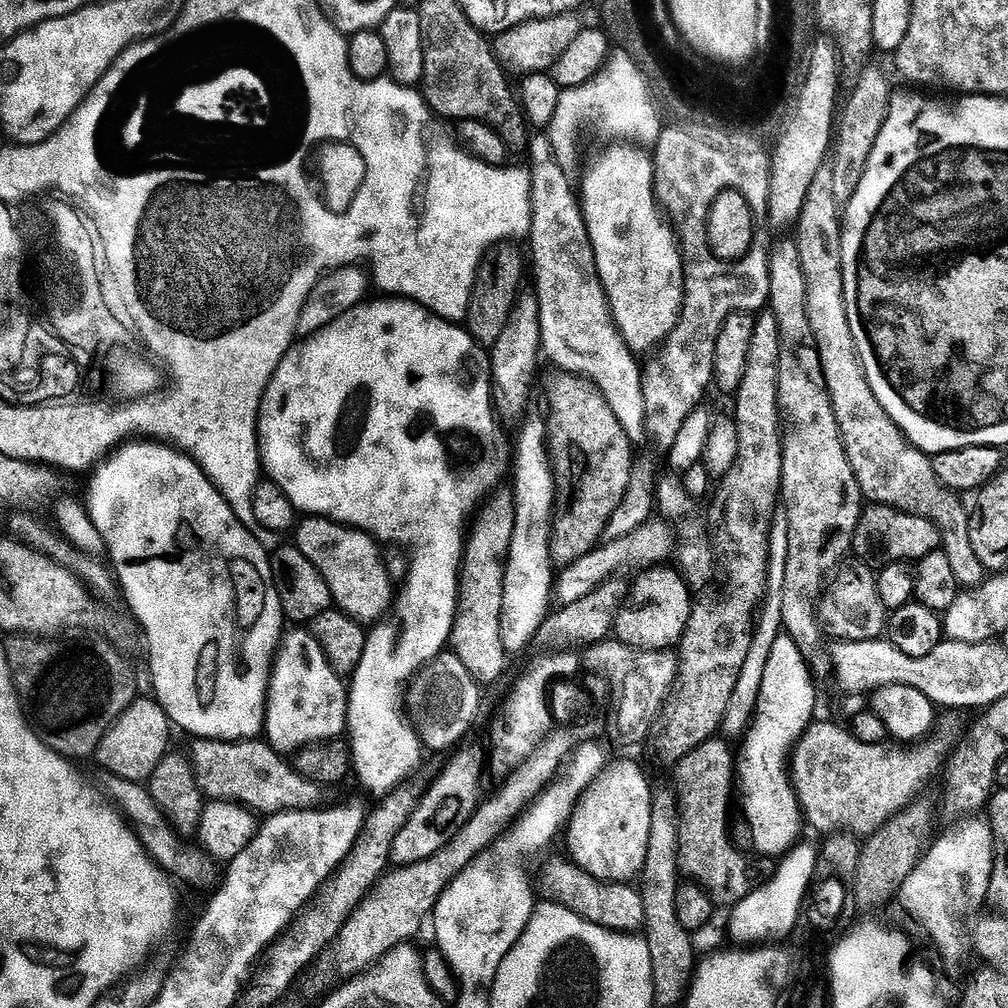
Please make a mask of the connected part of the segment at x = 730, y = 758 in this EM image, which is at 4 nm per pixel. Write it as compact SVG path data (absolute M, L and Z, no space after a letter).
M713 738L690 750L674 766L680 841L677 854L681 877L704 888L717 906L735 906L751 894L754 887L748 873L748 860L728 837L728 799L734 796L734 752L729 741Z

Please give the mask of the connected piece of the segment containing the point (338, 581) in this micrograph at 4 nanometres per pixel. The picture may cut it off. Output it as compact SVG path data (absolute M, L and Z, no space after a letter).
M327 518L301 519L295 534L295 547L300 548L302 554L314 562L322 578L326 578L326 586L330 586L330 594L339 611L364 626L379 622L389 615L393 607L394 583L381 560L381 545L373 537L359 528L350 528Z

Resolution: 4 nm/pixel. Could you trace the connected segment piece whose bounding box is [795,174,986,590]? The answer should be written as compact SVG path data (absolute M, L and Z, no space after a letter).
M821 174L810 186L808 200L798 219L800 226L800 240L795 246L800 251L800 265L802 274L806 278L806 310L810 318L810 330L816 339L818 354L822 362L822 370L826 378L828 393L834 406L834 414L838 418L838 430L846 450L846 458L854 470L854 478L858 478L858 486L862 490L865 501L876 506L899 508L901 512L908 512L911 516L921 516L936 524L940 532L940 542L946 558L950 558L950 570L954 570L954 578L959 587L964 590L975 590L984 583L986 571L978 556L974 554L973 543L968 533L969 509L959 495L944 487L934 474L932 462L927 452L921 452L915 444L908 441L904 431L895 424L882 410L878 398L874 398L874 390L870 390L870 382L864 373L862 362L854 346L854 334L850 334L850 318L846 318L844 305L844 275L842 274L842 238L840 230L846 202L842 195L836 193L832 184L831 175Z

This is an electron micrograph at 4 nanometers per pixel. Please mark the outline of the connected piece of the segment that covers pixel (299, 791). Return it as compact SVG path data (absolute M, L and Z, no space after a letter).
M195 739L190 759L200 791L207 799L234 801L260 816L313 810L321 805L323 789L299 775L267 741Z

